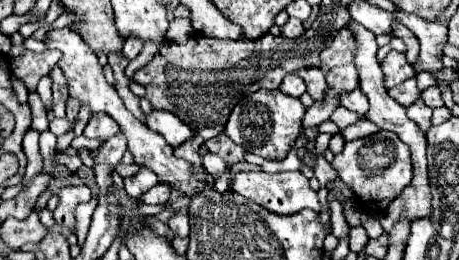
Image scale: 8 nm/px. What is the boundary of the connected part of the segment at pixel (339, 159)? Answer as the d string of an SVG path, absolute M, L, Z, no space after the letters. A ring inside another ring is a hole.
M379 131L363 139L347 141L343 151L335 155L331 165L341 175L341 181L363 201L363 205L365 205L365 197L369 197L367 201L369 211L387 209L389 203L409 185L413 177L409 147L397 141L393 133L385 133L385 131Z

